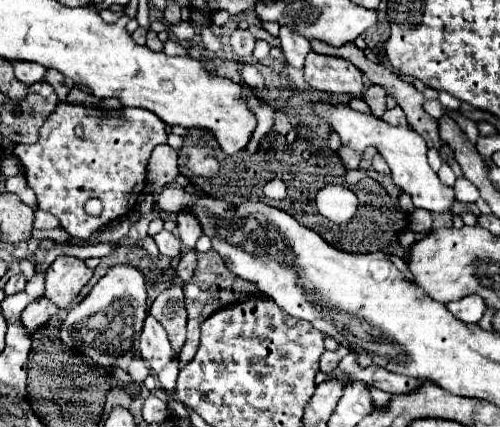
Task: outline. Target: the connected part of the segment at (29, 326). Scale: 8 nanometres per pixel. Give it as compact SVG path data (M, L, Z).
M41 297L39 301L33 301L33 303L23 311L21 321L23 321L27 333L33 335L37 329L45 327L55 313L57 313L57 305L49 303L45 297Z

